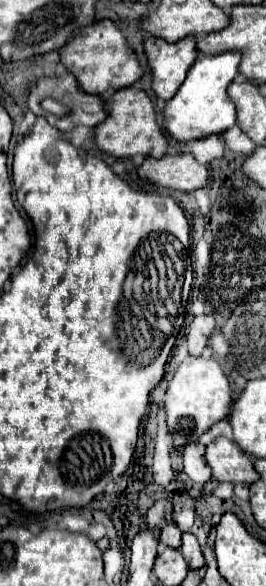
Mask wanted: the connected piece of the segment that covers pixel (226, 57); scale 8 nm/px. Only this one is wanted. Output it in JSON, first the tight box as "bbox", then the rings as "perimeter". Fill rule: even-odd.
{"bbox":[164,52,240,142],"perimeter":[[[222,52],[202,56],[188,70],[184,84],[178,88],[176,96],[168,100],[164,108],[164,128],[178,142],[186,142],[192,138],[206,138],[210,134],[222,134],[236,124],[236,106],[228,98],[228,86],[238,74],[240,52]]]}

